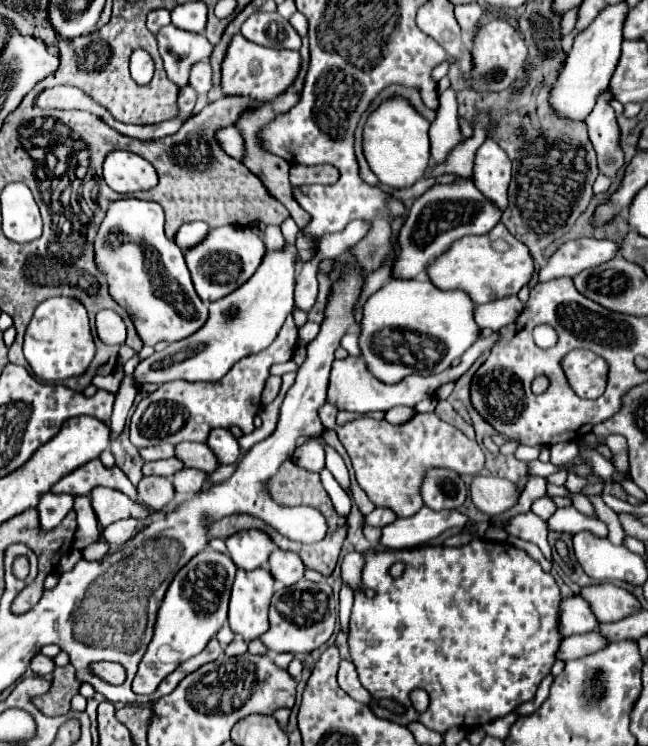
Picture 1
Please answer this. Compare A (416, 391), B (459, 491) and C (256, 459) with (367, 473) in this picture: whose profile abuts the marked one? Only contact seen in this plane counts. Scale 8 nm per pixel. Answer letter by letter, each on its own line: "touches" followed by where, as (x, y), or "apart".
A: touches (333, 405)
B: touches (422, 477)
C: touches (319, 415)

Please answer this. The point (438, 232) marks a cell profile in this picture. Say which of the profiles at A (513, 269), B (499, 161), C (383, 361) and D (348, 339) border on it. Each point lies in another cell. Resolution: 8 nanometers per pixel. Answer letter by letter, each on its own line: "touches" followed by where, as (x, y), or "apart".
A: touches (455, 240)
B: touches (485, 195)
C: touches (407, 278)
D: apart

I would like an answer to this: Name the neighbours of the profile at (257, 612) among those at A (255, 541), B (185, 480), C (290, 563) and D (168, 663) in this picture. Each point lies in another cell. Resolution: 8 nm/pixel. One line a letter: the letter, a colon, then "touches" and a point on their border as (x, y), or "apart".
A: touches (251, 569)
B: apart
C: touches (271, 575)
D: touches (229, 595)

